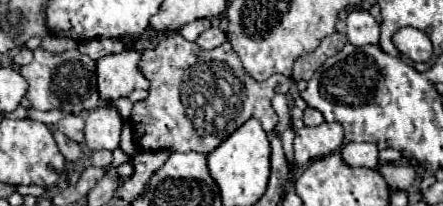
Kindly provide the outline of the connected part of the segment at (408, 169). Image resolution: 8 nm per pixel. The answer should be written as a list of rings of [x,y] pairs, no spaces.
[[[381,164],[377,166],[377,170],[383,174],[383,178],[387,180],[387,184],[393,190],[407,190],[415,178],[417,178],[417,168],[413,164],[405,164],[405,166],[395,166],[395,164]]]

